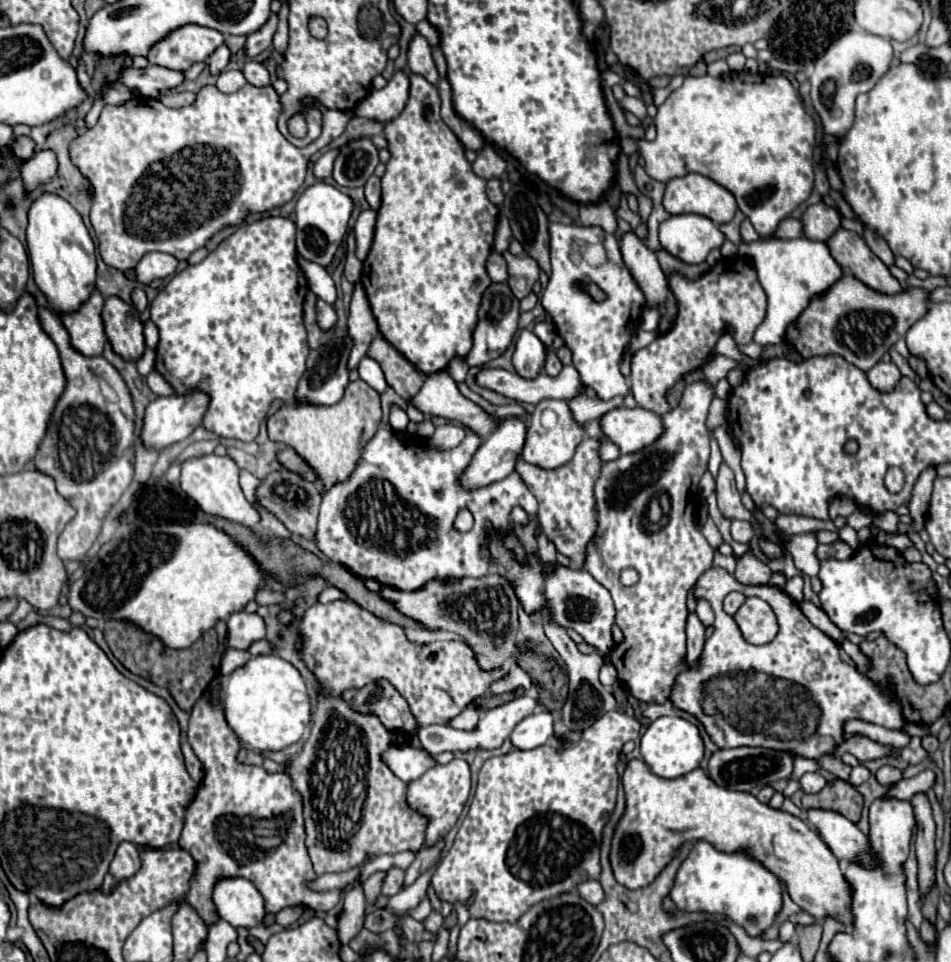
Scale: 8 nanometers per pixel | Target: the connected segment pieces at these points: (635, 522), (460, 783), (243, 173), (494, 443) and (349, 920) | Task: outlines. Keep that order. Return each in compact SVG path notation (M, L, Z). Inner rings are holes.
M695 382L695 384L687 386L687 388L685 388L685 394L683 394L683 398L681 398L681 402L679 402L679 406L661 416L663 434L661 434L651 446L645 446L645 448L641 448L641 450L637 450L637 452L633 452L633 454L625 454L625 456L621 456L621 458L617 458L617 460L611 460L611 464L603 466L601 476L599 476L599 480L595 482L597 532L595 532L593 540L591 540L591 542L587 544L587 548L585 548L585 566L583 566L583 568L585 568L601 586L605 586L605 588L609 590L609 594L611 594L611 598L613 598L613 602L615 602L615 610L617 610L615 624L621 628L621 632L623 632L625 638L623 638L621 644L617 644L617 646L609 652L609 662L615 666L619 680L623 680L625 686L629 688L629 692L631 692L639 702L643 702L643 704L663 704L663 702L667 702L667 700L671 698L671 688L673 688L673 684L675 684L677 674L681 674L681 672L687 668L687 664L685 664L685 652L687 652L685 624L687 624L687 614L689 614L689 612L687 612L687 594L689 594L689 590L693 588L693 584L695 584L699 576L711 568L715 554L715 549L705 540L705 536L701 534L699 526L695 524L695 492L693 492L693 486L699 486L699 478L705 474L707 464L709 464L709 440L711 440L711 432L709 432L707 426L705 426L705 418L707 418L707 410L709 410L709 404L711 404L711 396L713 396L713 388L711 388L707 382ZM629 566L635 568L635 570L639 572L639 582L637 582L637 586L633 586L633 588L625 588L625 586L619 584L619 572L621 572L623 568L629 568Z
M453 759L445 766L435 766L423 774L423 778L417 778L415 782L407 784L407 802L415 806L419 812L431 818L427 828L427 842L425 846L433 846L441 836L445 836L451 826L457 822L467 798L471 792L471 770L465 760Z
M245 84L239 92L233 92L233 94L223 94L221 90L217 90L217 86L203 86L197 92L197 100L191 106L179 108L179 110L167 108L159 100L143 98L143 96L135 96L135 98L131 98L129 102L125 102L121 106L105 106L103 112L101 112L101 116L99 116L99 122L93 128L89 128L83 136L77 136L71 142L71 148L69 148L71 160L75 162L75 166L79 168L79 172L95 188L95 200L93 200L93 206L91 206L91 224L93 224L93 230L97 234L99 254L101 254L103 262L107 266L111 266L111 268L117 268L117 270L123 270L125 272L125 270L135 268L139 264L139 260L147 252L153 252L153 250L171 254L177 260L187 260L197 248L203 248L207 244L207 240L215 232L219 232L221 228L225 228L229 224L239 224L249 212L265 212L265 210L271 210L275 206L281 206L281 204L289 202L297 194L297 190L301 188L301 184L305 180L309 158L317 150L321 150L323 146L327 146L331 140L335 140L337 136L341 136L343 130L345 130L345 124L351 118L351 112L341 112L341 110L331 110L331 108L321 108L321 114L323 114L323 130L321 130L321 136L315 142L311 142L309 146L297 148L277 128L277 120L281 116L281 102L279 102L279 94L275 92L273 86L259 88L259 86L253 86L253 84Z
M519 418L503 420L501 426L497 430L493 430L489 434L489 438L485 438L483 444L479 446L479 450L473 454L471 462L459 476L459 484L465 490L477 490L477 488L485 488L485 486L491 486L491 484L503 480L507 474L513 472L515 458L517 458L517 454L521 454L523 442L525 442L525 424Z
M353 888L351 892L345 894L343 912L339 916L337 934L339 934L341 944L347 944L361 932L363 920L365 920L365 898L363 898L361 888Z

